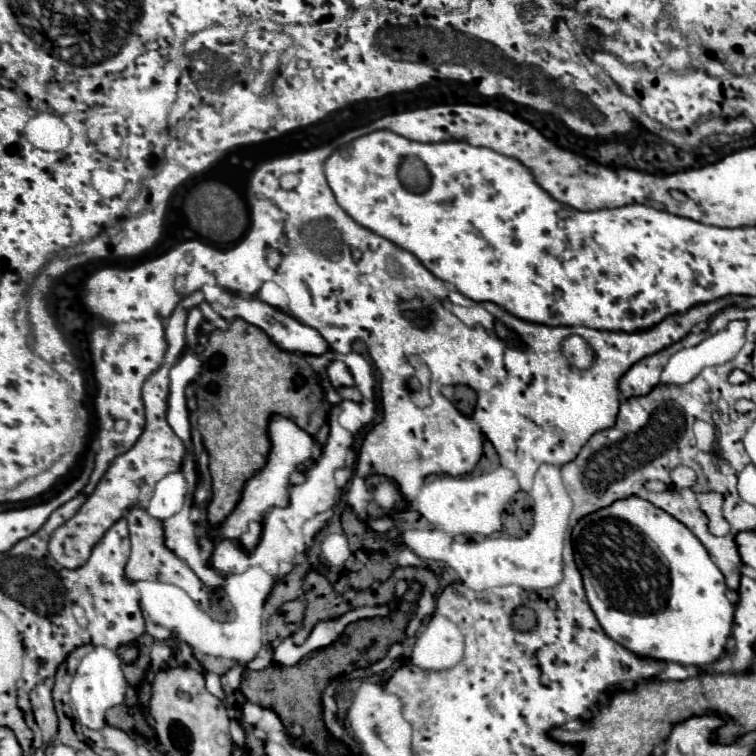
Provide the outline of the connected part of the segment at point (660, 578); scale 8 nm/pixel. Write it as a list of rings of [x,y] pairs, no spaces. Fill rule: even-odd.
[[[630,496],[624,500],[614,502],[608,508],[602,508],[594,514],[588,514],[586,518],[582,518],[572,532],[572,542],[574,542],[574,556],[576,556],[576,564],[582,572],[584,578],[584,588],[586,588],[586,596],[590,602],[592,612],[596,614],[600,626],[604,628],[604,632],[616,640],[618,644],[622,644],[624,648],[628,648],[632,654],[640,656],[640,658],[652,658],[652,660],[660,660],[660,662],[676,662],[682,666],[706,666],[716,662],[726,648],[728,636],[732,632],[732,622],[734,622],[734,606],[728,602],[726,598],[726,584],[724,584],[724,574],[718,570],[718,566],[712,562],[708,550],[700,544],[700,540],[684,526],[680,524],[676,518],[672,518],[668,512],[652,506],[650,502],[638,498],[638,496]],[[598,598],[600,602],[606,606],[606,610],[598,610]]]

